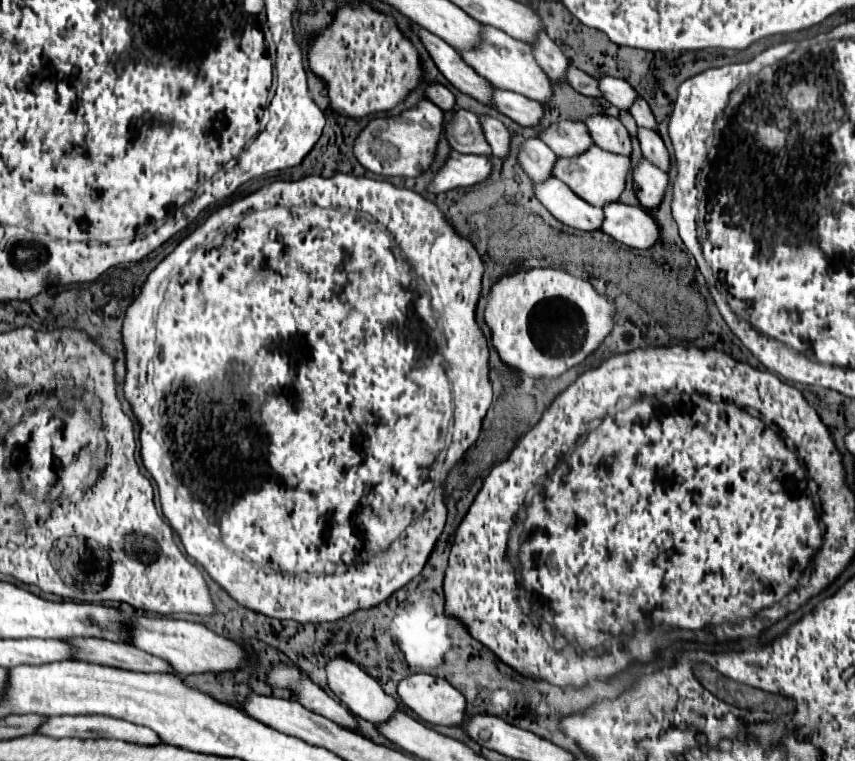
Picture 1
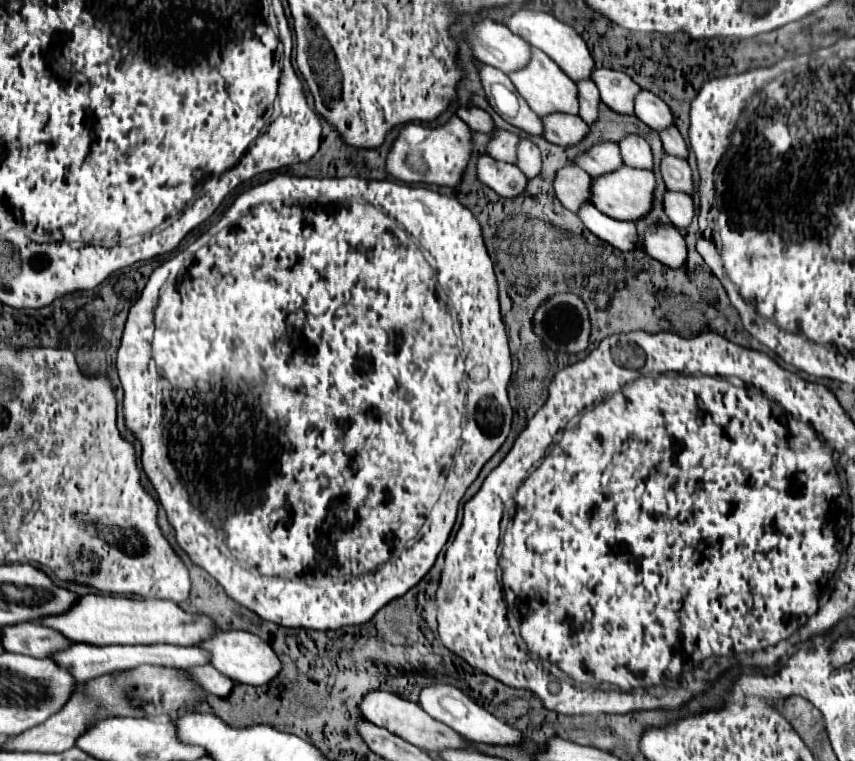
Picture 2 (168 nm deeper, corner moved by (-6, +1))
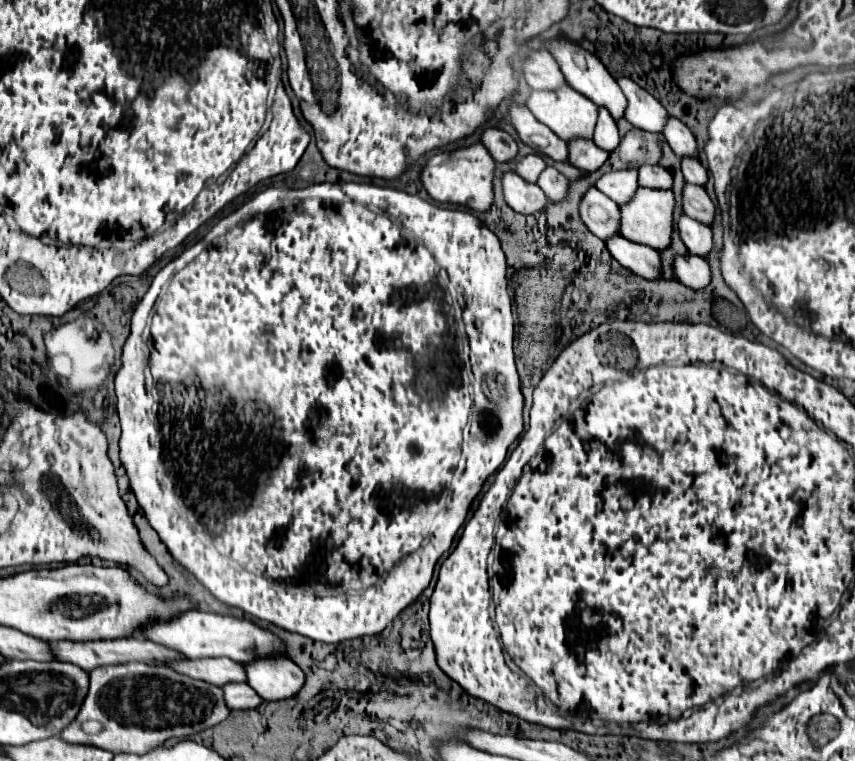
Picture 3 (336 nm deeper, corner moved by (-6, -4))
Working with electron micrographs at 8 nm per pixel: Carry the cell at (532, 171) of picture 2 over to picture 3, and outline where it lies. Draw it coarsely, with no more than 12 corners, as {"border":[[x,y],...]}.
{"border":[[546,166],[536,184],[552,202],[566,196],[570,180]]}

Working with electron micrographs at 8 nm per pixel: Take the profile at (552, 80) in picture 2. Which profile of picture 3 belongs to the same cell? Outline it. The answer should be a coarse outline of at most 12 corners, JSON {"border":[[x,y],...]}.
{"border":[[568,84],[526,106],[562,140],[592,138],[598,106]]}

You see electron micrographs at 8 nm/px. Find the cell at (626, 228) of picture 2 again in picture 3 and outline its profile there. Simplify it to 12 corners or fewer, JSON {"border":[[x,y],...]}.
{"border":[[610,236],[606,248],[624,268],[648,280],[660,276],[654,248]]}

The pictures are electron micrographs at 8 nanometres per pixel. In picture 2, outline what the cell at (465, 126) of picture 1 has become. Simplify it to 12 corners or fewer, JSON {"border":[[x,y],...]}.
{"border":[[496,129],[488,155],[516,163],[518,135]]}

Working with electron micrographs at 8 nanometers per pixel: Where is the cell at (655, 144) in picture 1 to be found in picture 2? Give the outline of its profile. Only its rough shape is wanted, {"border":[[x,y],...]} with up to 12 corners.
{"border":[[666,153],[660,171],[670,191],[694,193],[688,161]]}

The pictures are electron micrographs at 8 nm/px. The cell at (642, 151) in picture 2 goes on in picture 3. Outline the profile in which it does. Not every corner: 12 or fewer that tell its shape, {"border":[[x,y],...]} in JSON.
{"border":[[640,164],[638,184],[670,188],[672,174],[662,166]]}

